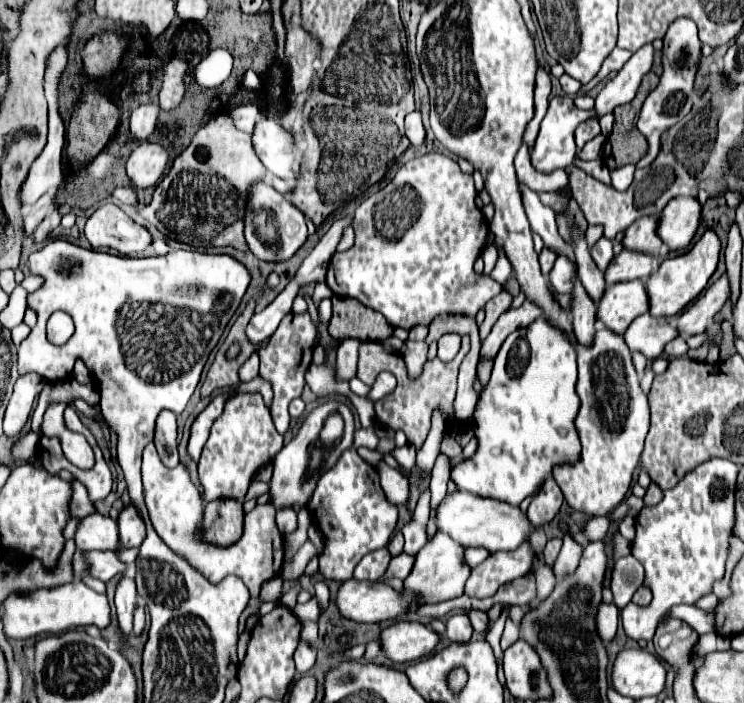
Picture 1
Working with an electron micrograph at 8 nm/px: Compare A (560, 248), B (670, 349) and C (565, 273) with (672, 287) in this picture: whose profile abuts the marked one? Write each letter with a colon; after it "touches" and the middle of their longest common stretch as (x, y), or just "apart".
A: apart
B: apart
C: apart

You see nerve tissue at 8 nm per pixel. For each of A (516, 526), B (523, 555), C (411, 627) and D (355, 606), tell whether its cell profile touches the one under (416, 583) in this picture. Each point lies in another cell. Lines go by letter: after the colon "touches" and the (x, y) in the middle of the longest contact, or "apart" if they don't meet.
A: touches (451, 538)
B: touches (466, 581)
C: apart
D: touches (411, 595)

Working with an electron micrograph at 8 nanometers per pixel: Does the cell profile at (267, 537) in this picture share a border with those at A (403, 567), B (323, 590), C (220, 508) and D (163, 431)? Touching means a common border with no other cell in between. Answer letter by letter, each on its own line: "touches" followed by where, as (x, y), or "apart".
A: apart
B: apart
C: touches (216, 543)
D: touches (159, 457)

